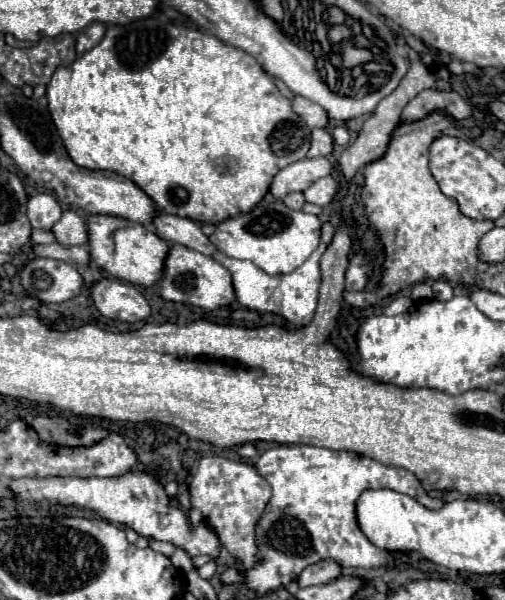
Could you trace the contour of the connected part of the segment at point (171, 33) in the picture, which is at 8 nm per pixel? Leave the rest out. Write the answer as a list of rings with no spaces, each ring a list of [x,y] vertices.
[[[146,17],[140,21],[132,21],[128,25],[110,25],[104,39],[92,49],[80,55],[72,65],[56,69],[48,83],[48,109],[52,115],[52,121],[66,145],[68,155],[72,161],[84,169],[102,169],[102,171],[114,171],[122,177],[132,179],[154,203],[158,209],[166,209],[170,215],[188,217],[198,223],[220,223],[230,217],[238,217],[242,213],[252,211],[262,197],[268,193],[272,177],[278,173],[278,165],[282,165],[288,159],[288,165],[304,159],[310,149],[310,129],[306,129],[306,123],[300,115],[292,111],[292,103],[278,91],[274,81],[264,73],[264,69],[256,63],[254,57],[248,53],[222,43],[218,37],[202,33],[196,27],[188,25],[176,25],[166,23],[160,17]]]

